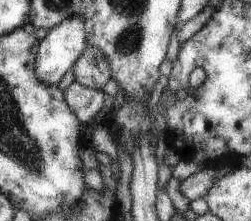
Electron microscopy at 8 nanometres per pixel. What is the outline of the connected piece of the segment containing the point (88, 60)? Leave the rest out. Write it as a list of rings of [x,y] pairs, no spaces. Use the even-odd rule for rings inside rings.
[[[91,45],[86,46],[83,54],[75,61],[72,70],[75,74],[75,81],[92,89],[102,90],[111,78],[107,57]]]

